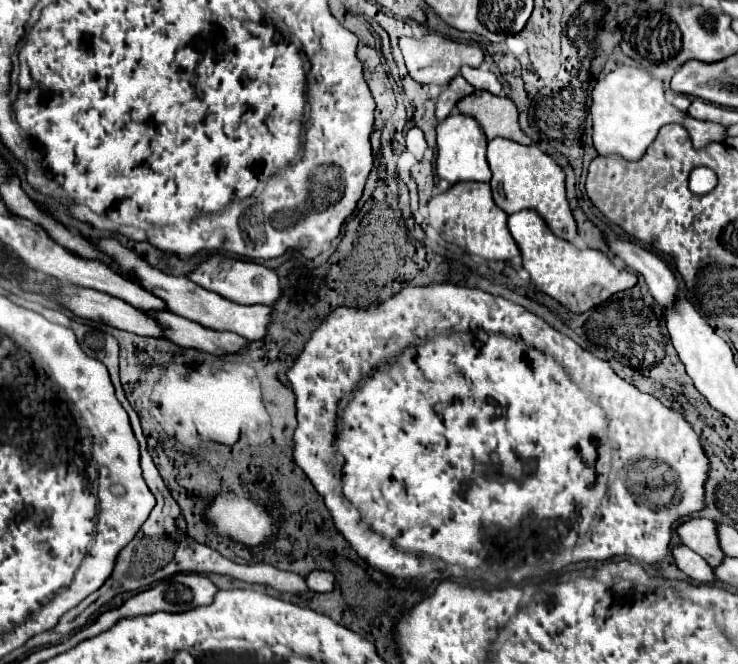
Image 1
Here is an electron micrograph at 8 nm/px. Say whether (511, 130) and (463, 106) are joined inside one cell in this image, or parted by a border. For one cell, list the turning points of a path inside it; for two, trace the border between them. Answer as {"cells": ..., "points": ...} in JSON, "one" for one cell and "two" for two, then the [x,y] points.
{"cells":"one","points":[[486,118]]}

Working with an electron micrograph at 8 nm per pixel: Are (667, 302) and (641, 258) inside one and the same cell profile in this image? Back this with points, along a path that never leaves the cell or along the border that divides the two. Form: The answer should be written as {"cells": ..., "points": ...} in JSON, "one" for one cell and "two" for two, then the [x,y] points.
{"cells":"one","points":[[655,280]]}

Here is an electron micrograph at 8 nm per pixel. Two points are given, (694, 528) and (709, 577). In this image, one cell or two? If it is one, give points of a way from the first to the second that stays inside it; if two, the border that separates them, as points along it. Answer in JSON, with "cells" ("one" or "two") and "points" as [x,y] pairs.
{"cells":"two","points":[[681,545],[687,546],[696,554],[702,556],[714,569]]}

